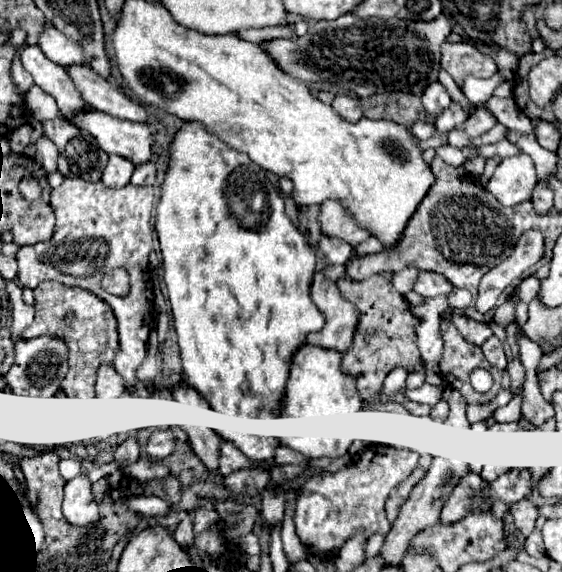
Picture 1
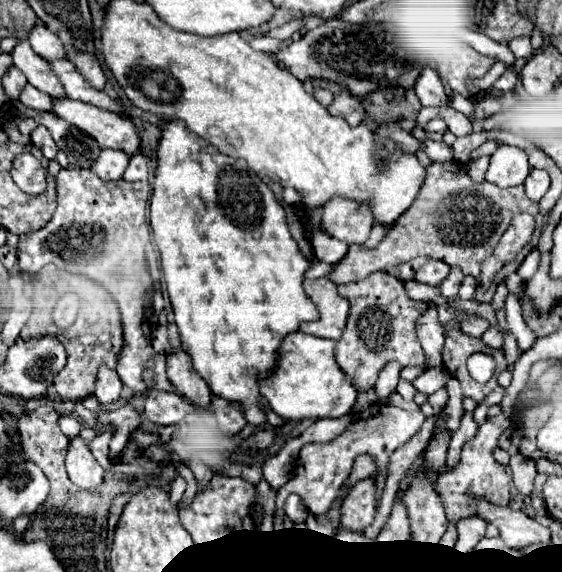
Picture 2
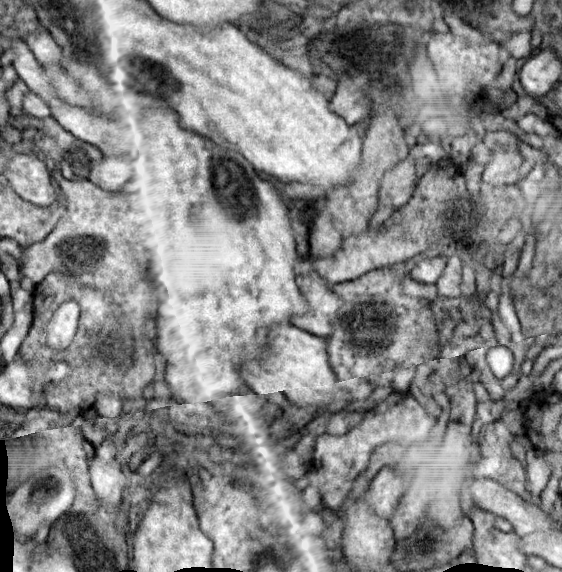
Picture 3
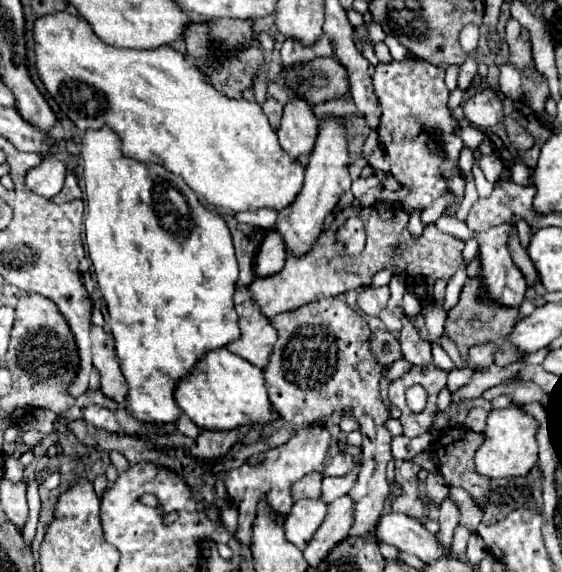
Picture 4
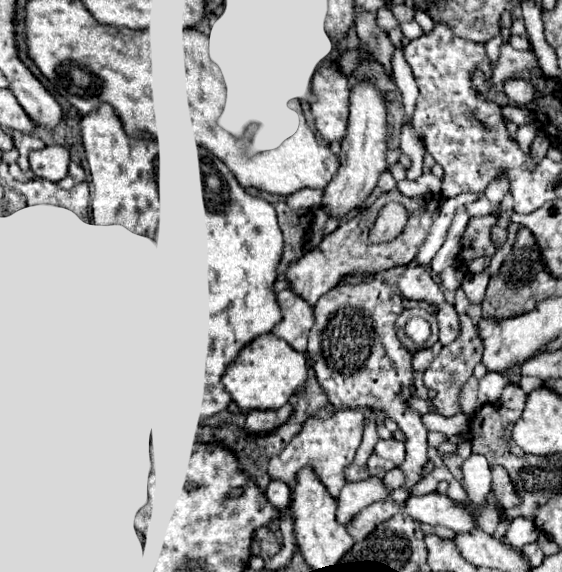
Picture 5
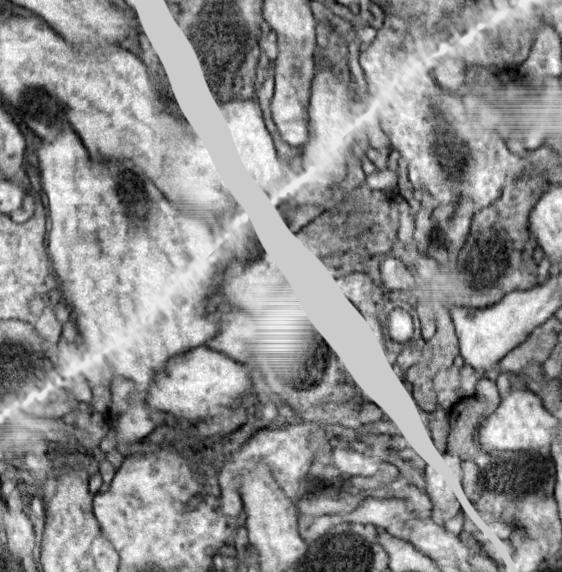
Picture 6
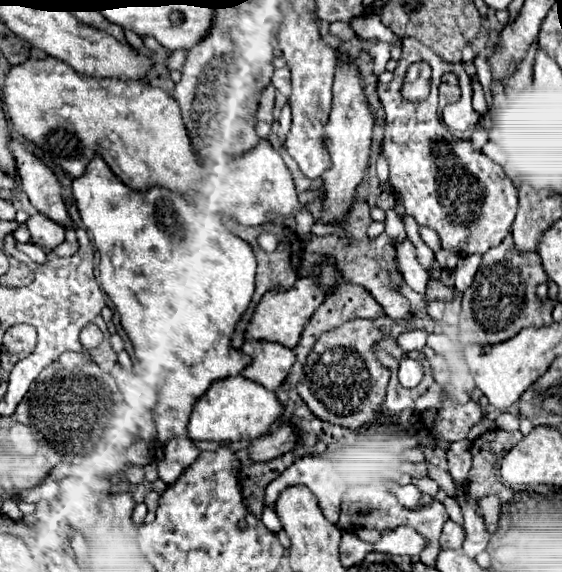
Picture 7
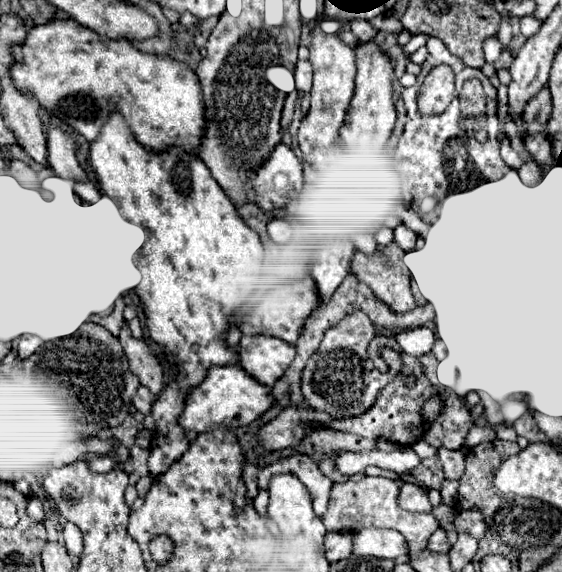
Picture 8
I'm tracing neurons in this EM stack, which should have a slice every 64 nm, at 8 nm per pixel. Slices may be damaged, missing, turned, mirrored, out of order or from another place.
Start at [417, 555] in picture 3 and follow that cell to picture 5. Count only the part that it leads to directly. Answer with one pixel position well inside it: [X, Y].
[396, 550]

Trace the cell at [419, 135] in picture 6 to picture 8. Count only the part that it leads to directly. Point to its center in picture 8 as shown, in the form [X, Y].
[462, 186]

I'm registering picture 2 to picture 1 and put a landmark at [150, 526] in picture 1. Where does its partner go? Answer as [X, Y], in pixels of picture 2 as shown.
[151, 492]

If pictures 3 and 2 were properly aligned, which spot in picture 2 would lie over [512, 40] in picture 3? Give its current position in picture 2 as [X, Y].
[513, 41]

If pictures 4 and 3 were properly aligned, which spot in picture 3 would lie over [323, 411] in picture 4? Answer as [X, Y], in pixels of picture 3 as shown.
[408, 375]

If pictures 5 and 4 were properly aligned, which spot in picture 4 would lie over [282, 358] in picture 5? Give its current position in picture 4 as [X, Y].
[235, 372]

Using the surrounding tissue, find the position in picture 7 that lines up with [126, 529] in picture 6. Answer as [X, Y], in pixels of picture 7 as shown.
[170, 560]

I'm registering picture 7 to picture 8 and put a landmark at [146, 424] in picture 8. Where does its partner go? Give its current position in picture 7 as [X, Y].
[149, 438]

